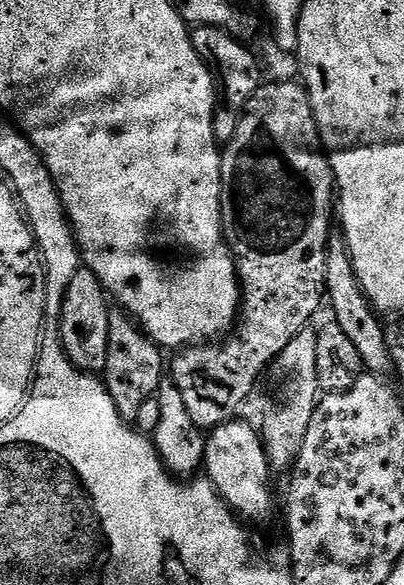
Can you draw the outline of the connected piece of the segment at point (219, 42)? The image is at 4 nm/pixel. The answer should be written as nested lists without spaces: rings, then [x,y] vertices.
[[[199,26],[192,31],[192,36],[195,52],[205,61],[205,65],[212,69],[216,85],[223,94],[225,89],[226,98],[224,94],[213,111],[213,131],[218,143],[224,144],[236,136],[249,97],[263,85],[261,66],[257,63],[256,56],[245,47],[248,45],[242,39],[234,38],[226,30],[214,26]]]

